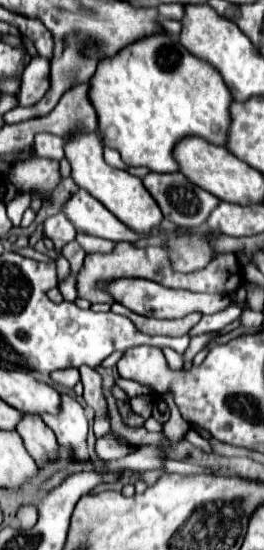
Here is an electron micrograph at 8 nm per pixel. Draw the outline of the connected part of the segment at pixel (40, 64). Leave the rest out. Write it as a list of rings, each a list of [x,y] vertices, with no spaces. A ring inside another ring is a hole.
[[[34,57],[24,71],[20,93],[28,93],[28,99],[42,99],[42,95],[46,95],[46,87],[50,87],[48,69],[50,65],[44,57]]]

